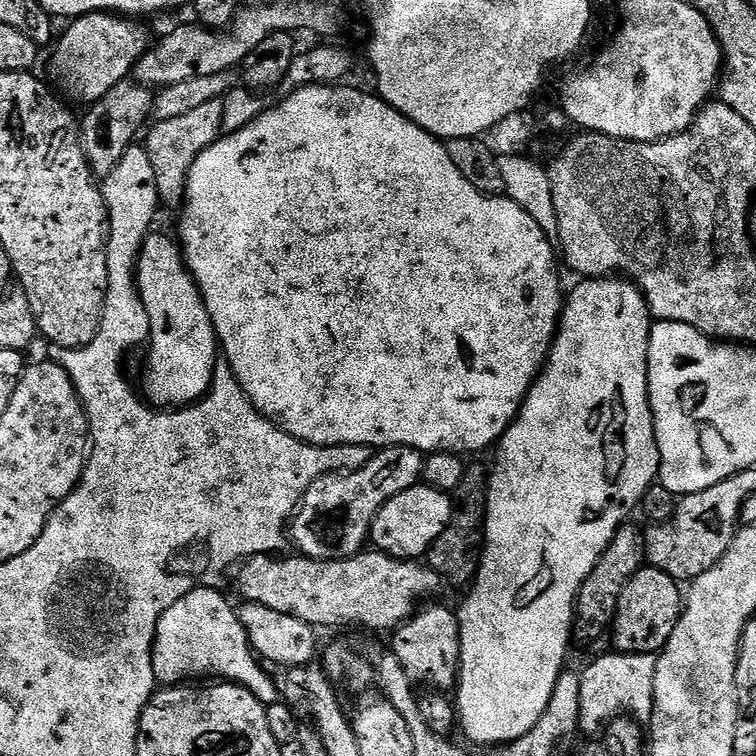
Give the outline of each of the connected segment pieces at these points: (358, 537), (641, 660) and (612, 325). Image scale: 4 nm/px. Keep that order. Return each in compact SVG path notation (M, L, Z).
M381 448L364 468L315 480L290 524L290 540L300 547L299 555L315 560L345 560L365 551L378 510L394 494L402 494L402 490L421 483L425 459L425 453L416 448Z
M610 652L596 659L581 673L579 727L583 731L599 733L612 720L626 715L642 724L651 721L656 669L657 660L654 654Z
M584 278L584 279L581 279L581 280L580 280L580 281L579 281L579 283L580 283L580 285L578 285L578 286L577 286L577 288L576 288L576 289L574 289L574 290L573 290L573 292L572 292L572 293L570 293L570 294L569 294L569 296L568 296L568 293L567 293L567 296L566 296L566 299L565 299L565 300L564 300L564 301L563 301L563 304L562 304L562 311L561 311L561 313L560 313L560 326L559 326L559 328L557 328L557 330L556 330L556 340L555 340L555 342L553 342L553 344L552 344L552 351L551 351L551 352L549 352L549 353L548 353L548 361L546 361L546 363L544 363L544 369L543 369L543 370L541 370L541 372L540 372L540 374L539 374L539 376L537 376L537 377L536 377L536 381L534 381L534 382L533 382L533 384L532 384L532 386L531 386L531 388L529 388L529 390L528 390L528 393L527 393L527 394L526 394L526 398L525 398L525 399L524 399L524 400L523 400L523 402L522 402L522 403L521 403L521 404L520 404L520 413L518 413L518 415L516 415L516 417L515 417L515 418L514 418L514 422L513 422L513 423L512 423L512 425L511 425L511 426L509 426L509 427L508 427L508 428L507 428L507 429L506 429L506 431L504 431L504 437L503 437L503 438L502 438L502 439L501 439L501 440L500 440L500 441L499 441L499 442L498 442L498 449L499 449L499 448L500 448L500 453L498 453L498 454L497 454L497 456L496 456L496 473L494 473L494 474L493 474L493 476L490 476L490 479L489 479L489 480L488 480L488 481L487 481L487 484L486 484L486 491L487 491L487 493L488 493L488 506L487 506L487 509L486 509L486 515L485 515L485 518L484 518L484 546L483 546L483 549L482 549L482 555L481 555L481 558L480 558L480 569L478 569L478 571L477 571L477 572L476 572L476 579L475 579L475 581L474 581L474 583L473 583L473 584L472 584L472 585L471 585L471 588L470 588L470 591L472 591L472 593L470 593L470 594L469 594L469 596L468 596L468 597L466 597L466 598L465 598L465 600L464 600L464 605L462 605L462 606L461 606L461 608L458 608L458 615L459 615L459 618L460 618L460 679L459 679L459 681L458 681L458 683L457 683L457 685L456 685L456 687L455 687L455 689L454 689L454 705L455 705L455 710L456 710L456 714L457 714L457 717L458 717L458 728L459 728L459 731L460 731L460 732L461 732L461 733L462 733L462 732L463 732L463 731L464 731L464 732L465 732L465 734L466 734L466 735L468 735L468 736L469 736L469 738L470 738L470 739L472 739L472 740L473 740L473 742L474 742L474 743L476 743L476 744L490 744L490 745L489 745L489 746L499 746L499 745L503 745L503 744L508 744L508 743L510 743L510 742L511 742L511 741L512 741L512 740L516 740L516 739L518 739L518 738L522 738L522 736L523 736L523 735L525 735L525 734L527 734L527 732L528 732L528 731L530 731L530 730L532 730L532 729L533 729L533 728L534 728L534 726L535 726L535 724L536 724L536 723L537 723L537 722L538 722L538 720L539 720L539 719L540 719L540 718L542 718L542 716L543 716L543 712L544 712L544 711L545 711L545 710L547 710L547 708L548 708L548 707L549 707L549 706L550 706L550 700L551 700L551 696L552 696L552 695L553 695L553 694L554 694L554 688L555 688L555 683L556 683L556 682L558 682L558 678L559 678L559 676L560 676L560 673L561 673L561 672L563 672L563 671L564 671L564 670L565 670L565 668L566 668L566 663L564 663L564 659L566 659L566 658L567 658L567 656L568 656L568 640L569 640L569 644L570 644L570 641L571 641L571 640L572 640L572 639L573 639L573 635L572 635L572 621L573 621L573 620L575 620L575 618L576 618L576 597L577 597L577 596L579 596L579 595L580 595L580 587L581 587L581 586L582 586L582 585L584 585L584 583L585 583L585 582L586 582L586 578L587 578L587 577L588 577L588 575L589 575L589 574L590 574L590 573L592 573L592 571L593 571L593 570L594 570L594 566L598 566L598 562L599 562L599 561L600 561L600 559L601 559L601 558L602 558L602 554L603 554L603 553L604 553L604 551L605 551L605 550L607 550L607 548L609 548L609 547L610 547L610 545L612 545L612 540L613 540L613 539L614 539L614 538L615 538L615 537L616 537L616 535L617 535L617 534L618 534L618 530L619 530L619 529L620 529L620 528L621 528L621 527L622 527L622 525L623 525L623 524L624 524L624 523L625 523L625 522L626 522L626 521L627 521L627 520L628 520L628 519L629 519L629 517L631 517L631 516L628 516L628 515L630 515L630 514L631 514L631 512L632 512L632 511L634 511L634 510L635 510L635 508L636 508L636 511L637 511L637 509L639 509L639 508L640 508L640 507L641 507L641 504L642 504L642 501L643 501L643 499L644 499L644 496L645 496L645 494L646 494L646 493L648 493L648 492L649 492L649 490L650 490L650 489L652 489L652 485L653 485L653 484L655 484L655 483L657 483L657 480L658 480L658 477L659 477L659 475L660 475L660 451L659 451L659 450L658 450L658 446L657 446L657 445L656 445L656 431L655 431L655 430L654 430L654 426L653 426L653 425L652 425L652 411L651 411L651 410L650 410L650 402L649 402L649 401L648 401L648 339L649 339L649 338L650 338L650 334L651 334L651 333L652 333L652 326L653 326L653 323L654 323L654 317L653 317L653 314L652 314L652 311L650 311L650 309L649 309L649 308L648 308L648 304L647 304L647 302L646 302L646 301L644 301L644 294L643 294L643 292L641 292L641 291L640 291L640 289L639 289L639 288L637 288L637 287L636 287L636 285L635 285L635 284L633 284L633 283L632 283L632 281L631 281L631 280L629 280L629 279L627 279L627 278Z

